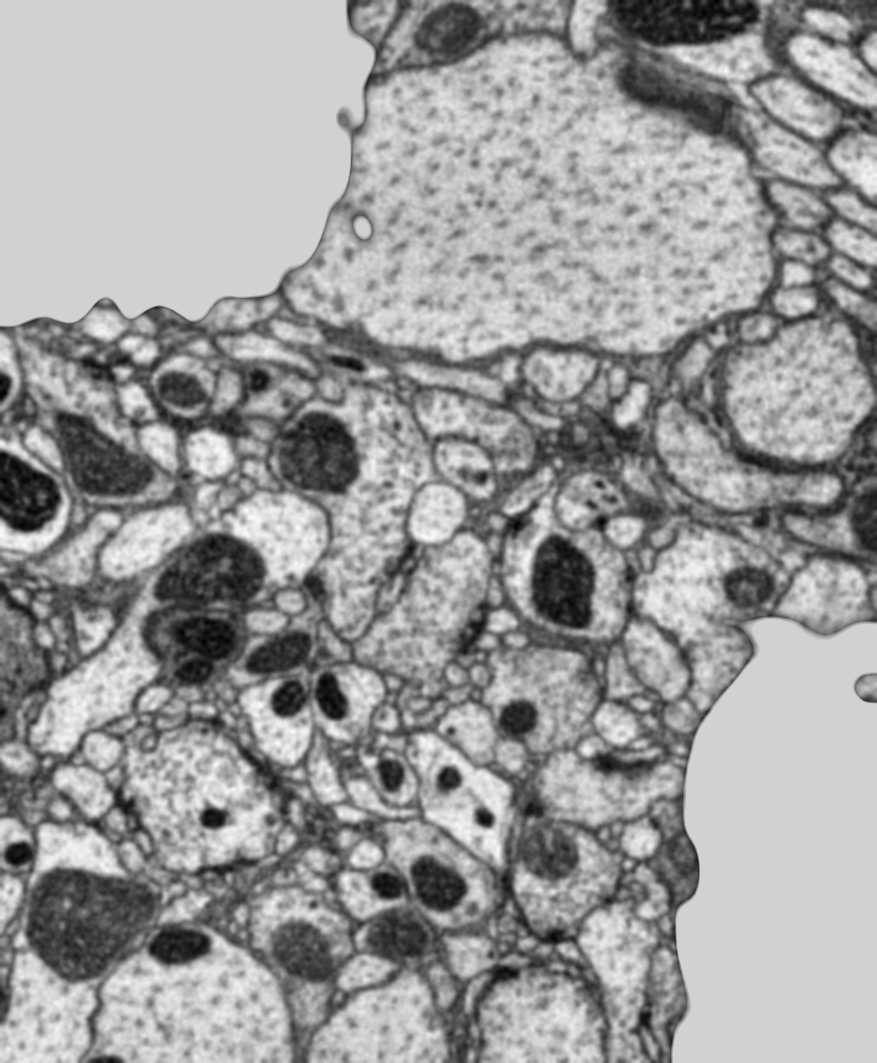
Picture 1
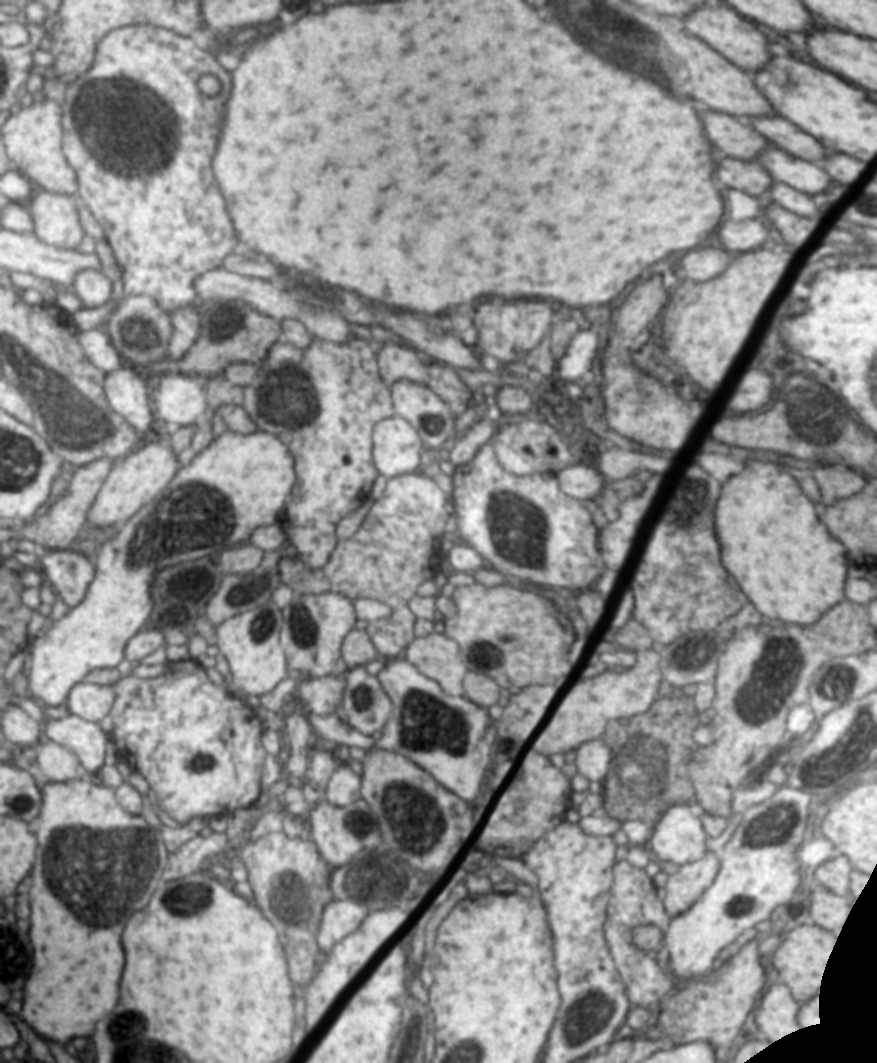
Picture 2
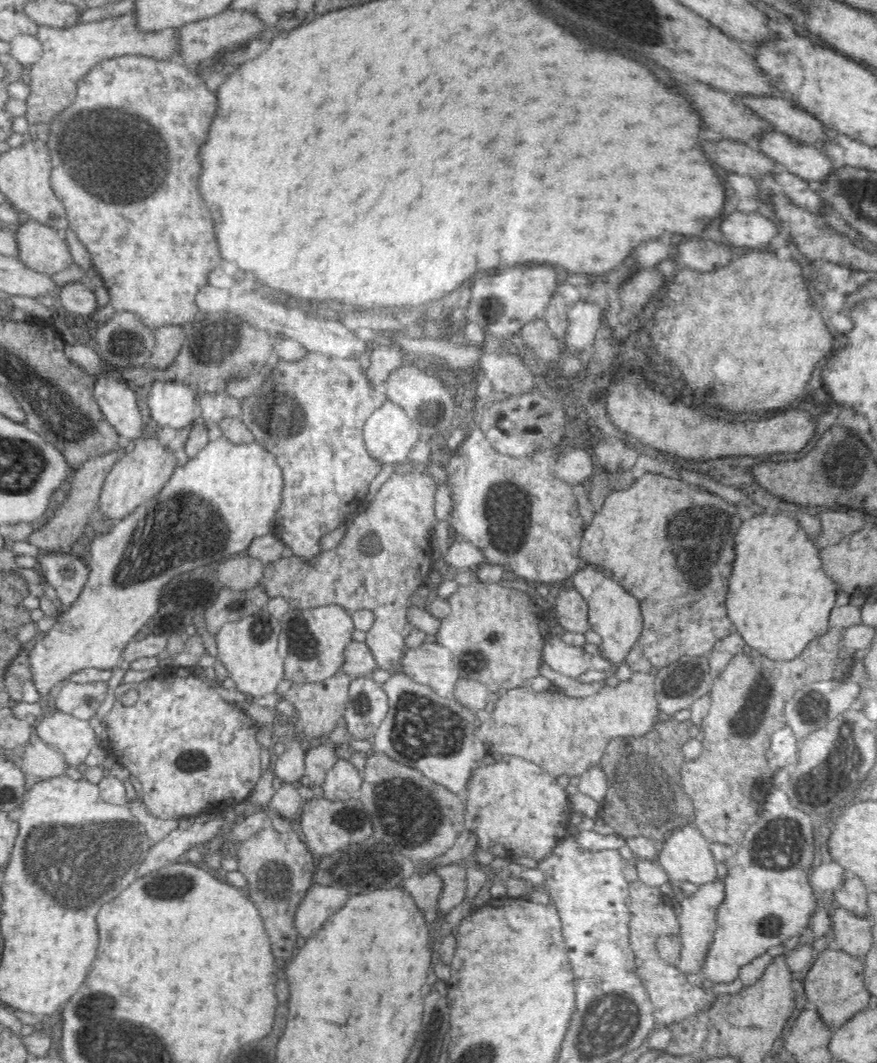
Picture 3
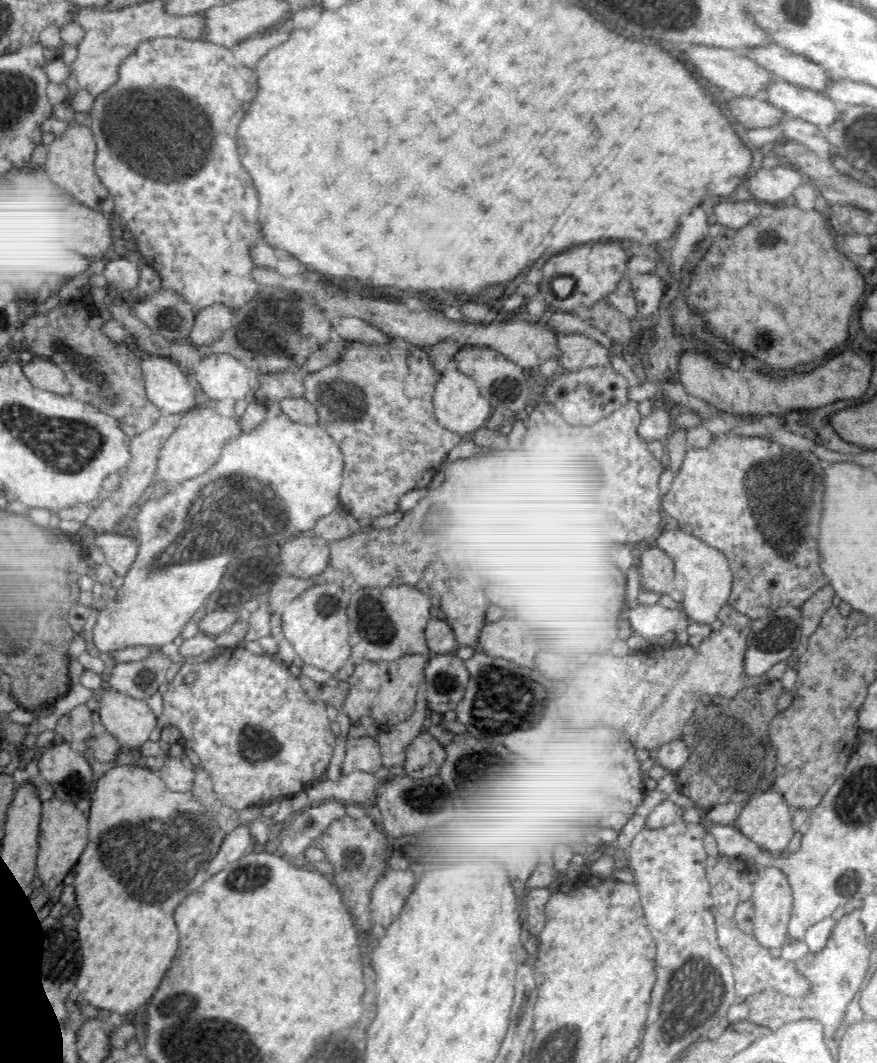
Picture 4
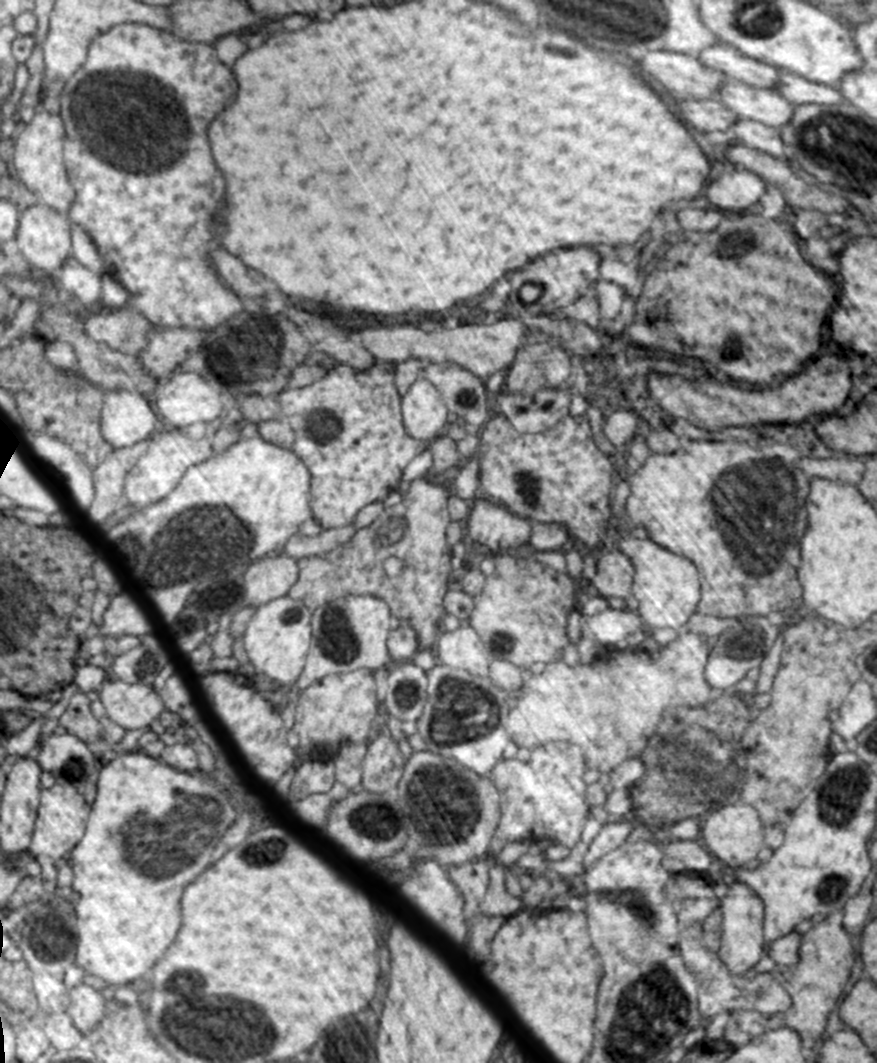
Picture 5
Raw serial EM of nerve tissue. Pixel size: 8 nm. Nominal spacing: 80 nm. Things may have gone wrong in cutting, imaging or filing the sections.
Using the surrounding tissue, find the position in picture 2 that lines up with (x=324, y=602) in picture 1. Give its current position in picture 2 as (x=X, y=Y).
(x=289, y=532)

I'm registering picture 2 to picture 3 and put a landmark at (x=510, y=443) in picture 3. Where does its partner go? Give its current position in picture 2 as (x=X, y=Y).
(x=517, y=464)

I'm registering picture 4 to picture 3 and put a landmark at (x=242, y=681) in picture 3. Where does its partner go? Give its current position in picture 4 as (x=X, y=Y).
(x=304, y=661)

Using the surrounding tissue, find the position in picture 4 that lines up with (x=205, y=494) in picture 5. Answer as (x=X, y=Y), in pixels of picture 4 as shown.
(x=245, y=469)

